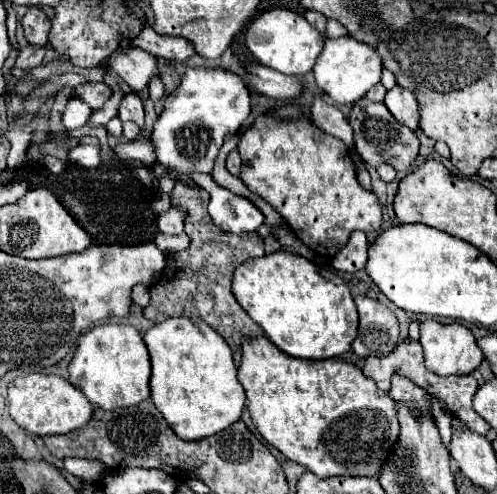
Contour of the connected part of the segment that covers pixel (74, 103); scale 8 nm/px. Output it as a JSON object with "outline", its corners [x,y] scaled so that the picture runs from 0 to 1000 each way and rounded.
{"outline":[[[145,196],[137,200],[133,225],[129,225],[129,257],[133,261],[153,261],[177,249],[177,241],[185,237],[185,221],[177,221],[177,213],[169,213],[169,204],[161,204],[161,196]]]}

